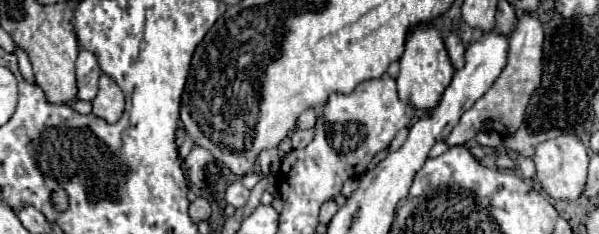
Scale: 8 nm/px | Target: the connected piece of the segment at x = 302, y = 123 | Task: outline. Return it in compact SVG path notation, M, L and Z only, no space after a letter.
M310 108L310 110L304 110L298 120L296 120L296 128L294 130L306 130L306 128L312 128L316 124L316 116L318 116L318 108Z

